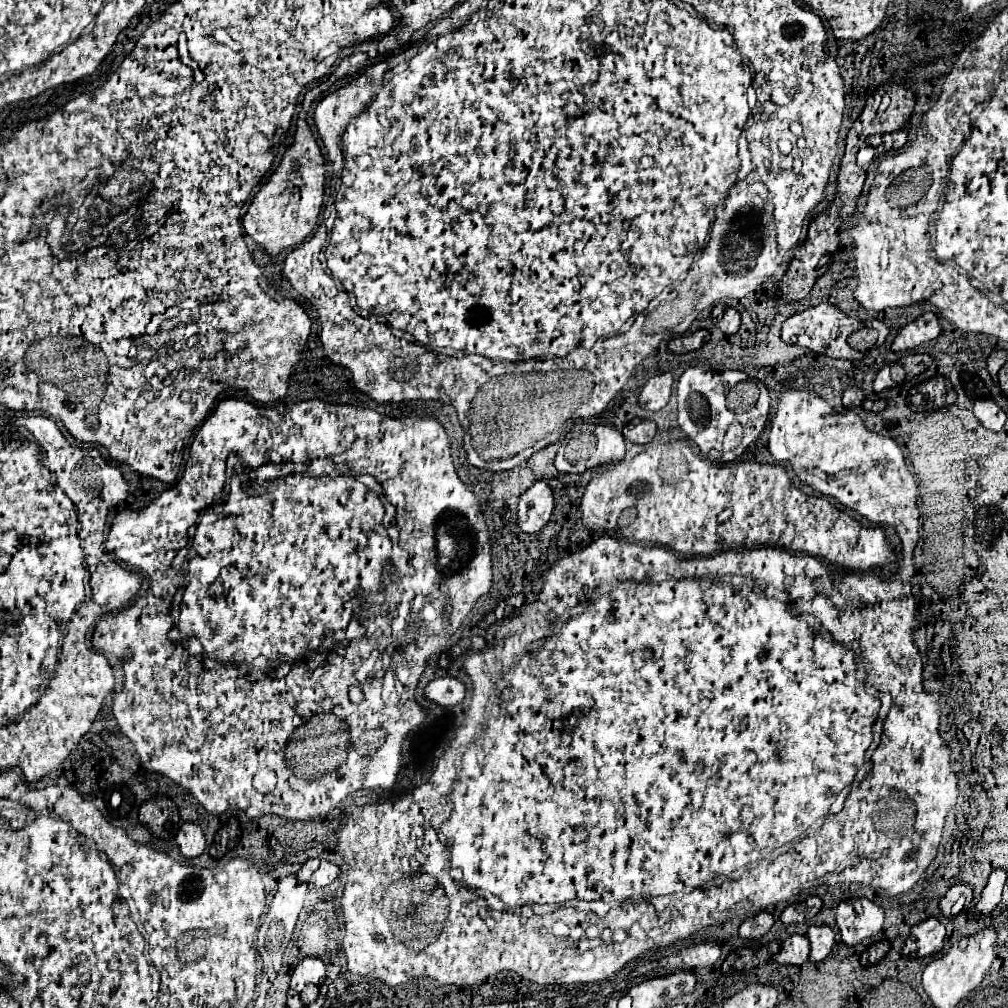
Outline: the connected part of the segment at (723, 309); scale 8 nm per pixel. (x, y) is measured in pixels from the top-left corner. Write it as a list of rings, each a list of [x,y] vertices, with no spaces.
[[[719,306],[715,310],[715,318],[717,318],[717,326],[725,334],[735,334],[739,330],[739,326],[741,326],[741,314],[733,306]]]

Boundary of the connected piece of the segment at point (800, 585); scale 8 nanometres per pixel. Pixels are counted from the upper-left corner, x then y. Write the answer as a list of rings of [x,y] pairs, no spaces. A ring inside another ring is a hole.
[[[801,580],[799,582],[795,582],[795,586],[791,585],[791,587],[788,589],[792,606],[793,604],[795,605],[797,599],[804,599],[804,594],[817,594],[813,588],[813,584],[805,583],[812,582],[805,582]]]

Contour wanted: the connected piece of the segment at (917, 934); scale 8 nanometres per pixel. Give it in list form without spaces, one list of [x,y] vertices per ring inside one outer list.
[[[927,918],[925,922],[911,928],[905,954],[917,952],[919,958],[937,954],[943,950],[943,940],[945,940],[945,926],[937,918]]]

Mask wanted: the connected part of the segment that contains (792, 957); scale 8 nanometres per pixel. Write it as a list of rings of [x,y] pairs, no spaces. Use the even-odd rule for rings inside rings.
[[[789,936],[781,946],[781,952],[775,954],[773,960],[777,964],[793,964],[793,966],[805,964],[809,960],[809,940],[807,940],[807,936]]]

